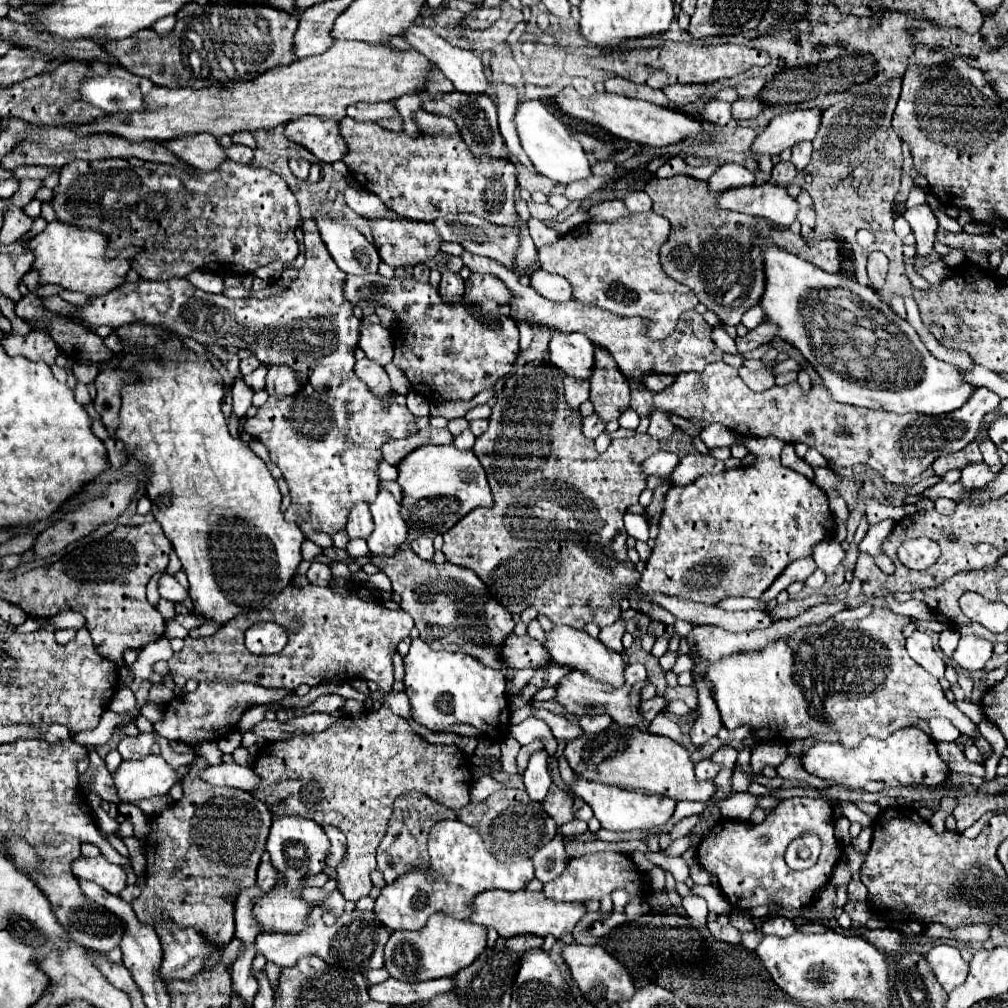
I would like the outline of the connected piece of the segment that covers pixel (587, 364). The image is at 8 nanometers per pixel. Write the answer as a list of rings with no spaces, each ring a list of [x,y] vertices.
[[[552,333],[550,363],[566,377],[590,381],[594,369],[594,345],[582,333]]]

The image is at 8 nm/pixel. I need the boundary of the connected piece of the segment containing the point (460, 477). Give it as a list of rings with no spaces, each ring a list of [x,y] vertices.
[[[426,445],[426,447],[418,447],[418,449],[414,449],[414,453],[406,455],[402,459],[402,465],[398,465],[396,469],[398,469],[396,483],[402,487],[402,495],[404,495],[404,499],[400,503],[400,513],[402,513],[402,519],[406,521],[408,529],[412,529],[412,531],[424,531],[424,533],[434,531],[434,533],[444,535],[472,509],[490,507],[494,503],[488,481],[486,481],[486,473],[484,473],[478,457],[472,451],[458,451],[454,445]]]

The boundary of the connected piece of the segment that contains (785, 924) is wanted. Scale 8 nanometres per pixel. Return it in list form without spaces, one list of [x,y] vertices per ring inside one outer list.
[[[768,917],[762,925],[764,935],[778,935],[778,937],[788,937],[796,933],[796,925],[788,917]]]

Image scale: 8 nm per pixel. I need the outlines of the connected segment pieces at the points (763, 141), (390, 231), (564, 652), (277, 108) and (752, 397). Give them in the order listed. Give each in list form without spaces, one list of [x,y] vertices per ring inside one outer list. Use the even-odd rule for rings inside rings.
[[[796,109],[792,113],[782,113],[770,121],[762,135],[754,139],[748,157],[760,161],[762,155],[774,157],[786,149],[792,149],[792,145],[800,141],[812,141],[820,127],[820,115],[822,113],[818,109]]]
[[[390,217],[390,219],[370,219],[370,231],[374,237],[374,245],[380,253],[380,259],[390,267],[414,267],[420,263],[432,261],[440,253],[440,245],[444,243],[438,237],[438,231],[430,223],[412,221],[404,217]]]
[[[554,625],[554,629],[550,633],[546,633],[546,647],[552,655],[552,661],[562,667],[570,667],[580,673],[586,673],[588,677],[594,677],[596,681],[602,681],[616,689],[624,685],[626,663],[622,661],[622,655],[612,649],[606,649],[598,639],[592,639],[584,631],[576,631],[572,627],[564,627],[564,625]]]
[[[336,41],[326,53],[306,59],[296,59],[290,65],[274,67],[260,77],[246,81],[246,83],[234,83],[230,87],[222,87],[216,91],[216,87],[204,87],[204,89],[168,89],[168,87],[154,87],[150,93],[146,93],[146,111],[142,113],[114,113],[98,117],[98,121],[92,121],[90,125],[72,125],[70,131],[76,135],[94,135],[94,133],[108,133],[116,137],[124,137],[128,141],[172,141],[186,135],[198,135],[198,133],[210,133],[216,139],[222,135],[234,135],[240,131],[270,131],[278,125],[286,125],[288,121],[294,121],[304,115],[316,115],[322,119],[334,119],[342,121],[344,111],[348,105],[366,101],[366,103],[378,103],[386,99],[396,99],[406,93],[416,93],[416,89],[424,87],[428,83],[432,71],[432,63],[418,51],[402,51],[392,45],[366,45],[362,41]]]
[[[724,361],[706,365],[702,373],[680,373],[670,389],[654,395],[656,409],[676,413],[694,425],[708,427],[710,423],[722,423],[742,437],[772,435],[786,443],[804,443],[818,449],[832,469],[854,467],[862,463],[880,471],[880,475],[896,485],[912,481],[938,457],[948,455],[950,451],[960,451],[974,441],[982,417],[996,409],[998,403],[1000,397],[994,391],[980,387],[972,393],[966,405],[962,405],[962,409],[948,413],[944,419],[930,419],[922,413],[894,415],[836,403],[824,385],[812,387],[808,395],[802,395],[798,383],[784,387],[774,385],[762,393],[754,393],[740,379],[738,371]]]

